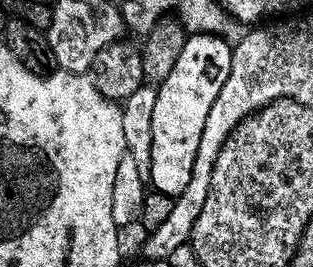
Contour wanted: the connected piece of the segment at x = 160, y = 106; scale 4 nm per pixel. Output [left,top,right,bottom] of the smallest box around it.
[150,31,233,198]

